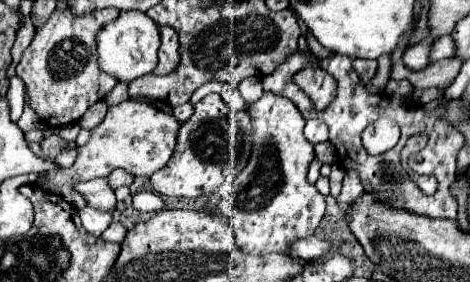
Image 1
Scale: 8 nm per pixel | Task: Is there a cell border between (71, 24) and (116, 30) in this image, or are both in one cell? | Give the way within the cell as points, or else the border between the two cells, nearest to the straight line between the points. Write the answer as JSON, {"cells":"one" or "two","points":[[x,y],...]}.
{"cells":"two","points":[[118,82],[116,77],[111,77],[111,75],[107,75],[107,73],[99,69],[96,36],[99,29],[103,25],[115,21],[121,11]]}

